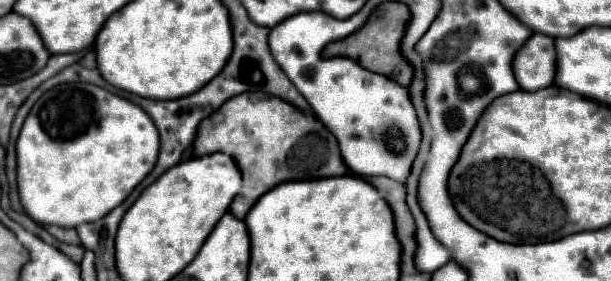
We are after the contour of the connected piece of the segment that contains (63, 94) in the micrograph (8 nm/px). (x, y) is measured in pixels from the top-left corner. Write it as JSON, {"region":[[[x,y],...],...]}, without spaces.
{"region":[[[60,84],[32,106],[16,142],[16,180],[24,212],[40,226],[76,228],[120,206],[154,168],[160,140],[150,116],[136,104],[94,84]]]}

